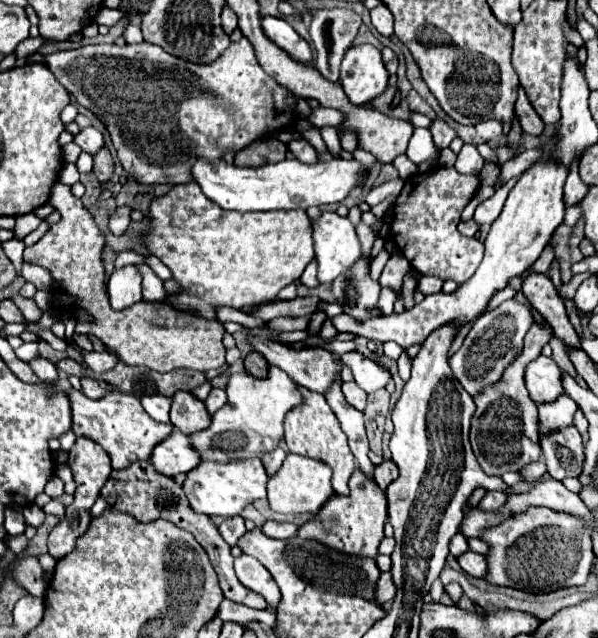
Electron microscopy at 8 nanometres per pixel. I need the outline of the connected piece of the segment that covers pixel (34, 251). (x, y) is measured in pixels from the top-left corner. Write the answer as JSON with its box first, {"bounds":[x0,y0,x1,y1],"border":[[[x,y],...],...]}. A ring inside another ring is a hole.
{"bounds":[23,180,225,373],"border":[[[59,180],[51,187],[49,203],[59,211],[61,221],[55,223],[49,229],[49,233],[45,237],[41,237],[35,245],[25,247],[23,261],[31,263],[31,265],[41,265],[51,273],[53,291],[57,291],[55,293],[57,299],[51,301],[51,311],[53,313],[59,315],[59,307],[61,307],[59,291],[61,291],[61,295],[73,297],[73,301],[67,305],[67,309],[75,311],[75,315],[85,311],[91,317],[91,321],[77,321],[75,333],[77,335],[93,335],[93,337],[97,337],[105,347],[109,347],[119,357],[119,361],[123,361],[125,365],[131,365],[131,367],[143,365],[143,367],[155,369],[159,373],[169,373],[173,369],[183,369],[183,367],[197,369],[197,371],[209,371],[209,369],[217,369],[217,367],[225,365],[225,347],[221,343],[225,329],[223,329],[223,325],[219,321],[209,321],[209,319],[195,317],[195,315],[189,315],[185,311],[173,309],[173,305],[169,301],[153,303],[153,301],[143,301],[141,299],[141,303],[137,303],[137,307],[127,307],[127,309],[115,311],[109,305],[109,295],[107,295],[107,289],[105,289],[105,265],[103,265],[103,259],[101,259],[101,253],[103,253],[103,247],[105,247],[105,237],[103,237],[101,229],[97,227],[95,219],[83,207],[81,199],[77,199],[73,195],[71,187],[67,187]]]}

